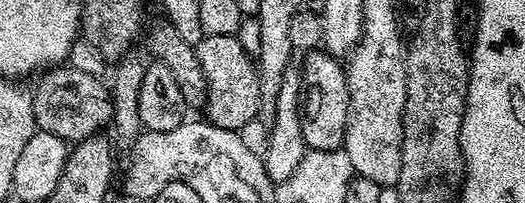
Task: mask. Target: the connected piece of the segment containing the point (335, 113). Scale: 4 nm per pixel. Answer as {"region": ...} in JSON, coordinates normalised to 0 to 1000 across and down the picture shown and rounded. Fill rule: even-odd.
{"region":[[[611,236],[598,241],[571,315],[575,488],[571,606],[585,739],[632,744],[651,734],[659,690],[659,616],[667,596],[667,473],[653,305]]]}

